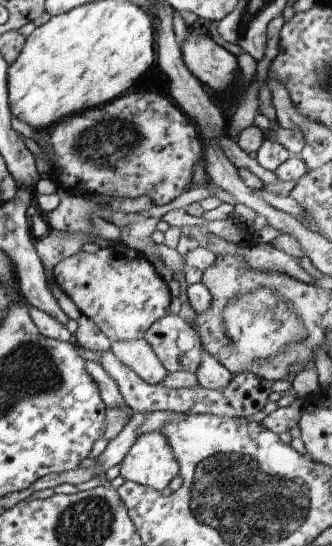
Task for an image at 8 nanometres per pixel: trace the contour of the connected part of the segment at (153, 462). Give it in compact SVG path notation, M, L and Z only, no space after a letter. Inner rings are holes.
M160 431L142 434L118 466L120 477L162 491L179 474L174 452Z

